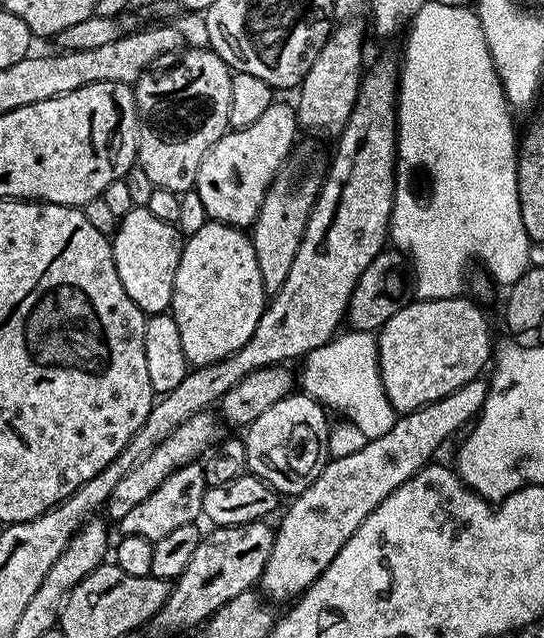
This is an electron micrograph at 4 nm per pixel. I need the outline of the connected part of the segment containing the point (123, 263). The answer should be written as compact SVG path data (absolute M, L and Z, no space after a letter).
M134 207L128 215L118 220L111 244L115 271L119 271L123 291L127 291L127 295L146 315L166 312L173 303L175 271L179 267L183 244L177 226L163 223L163 219L155 219L148 207Z

